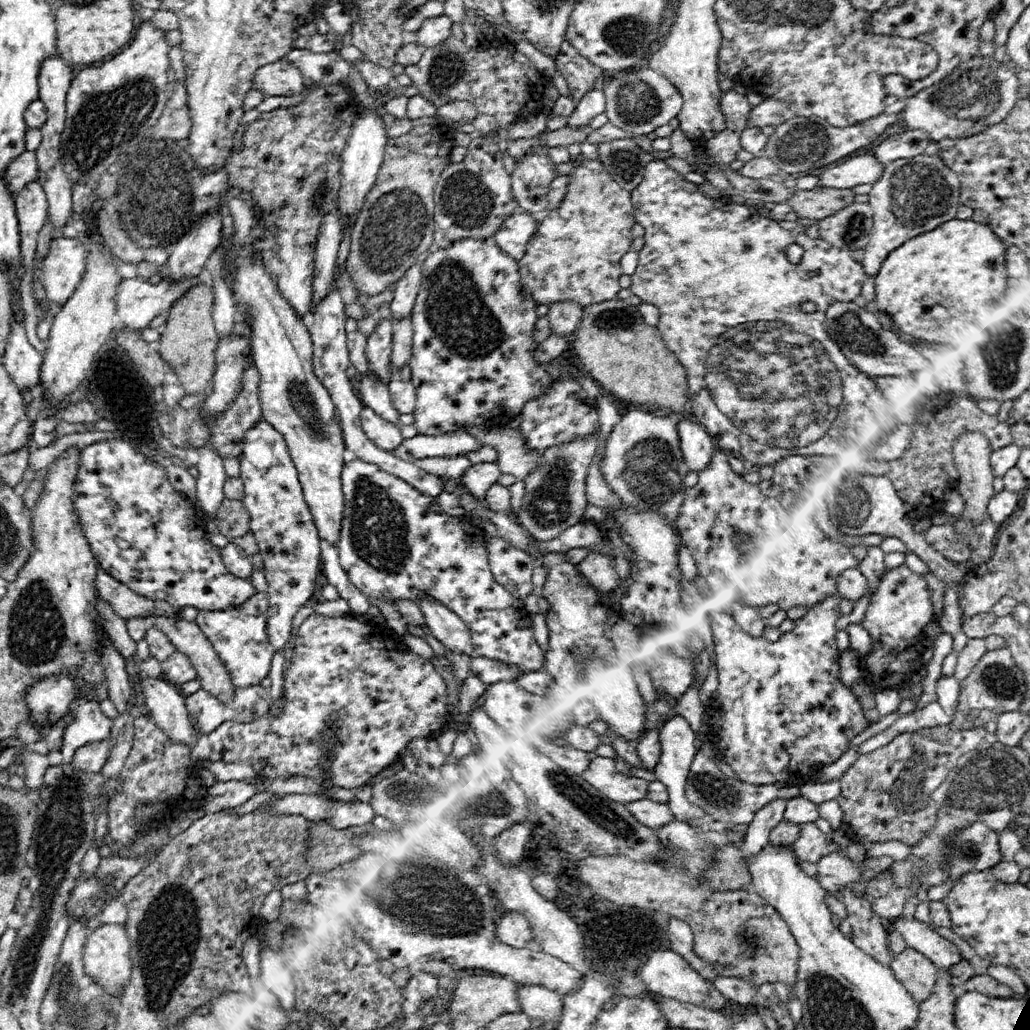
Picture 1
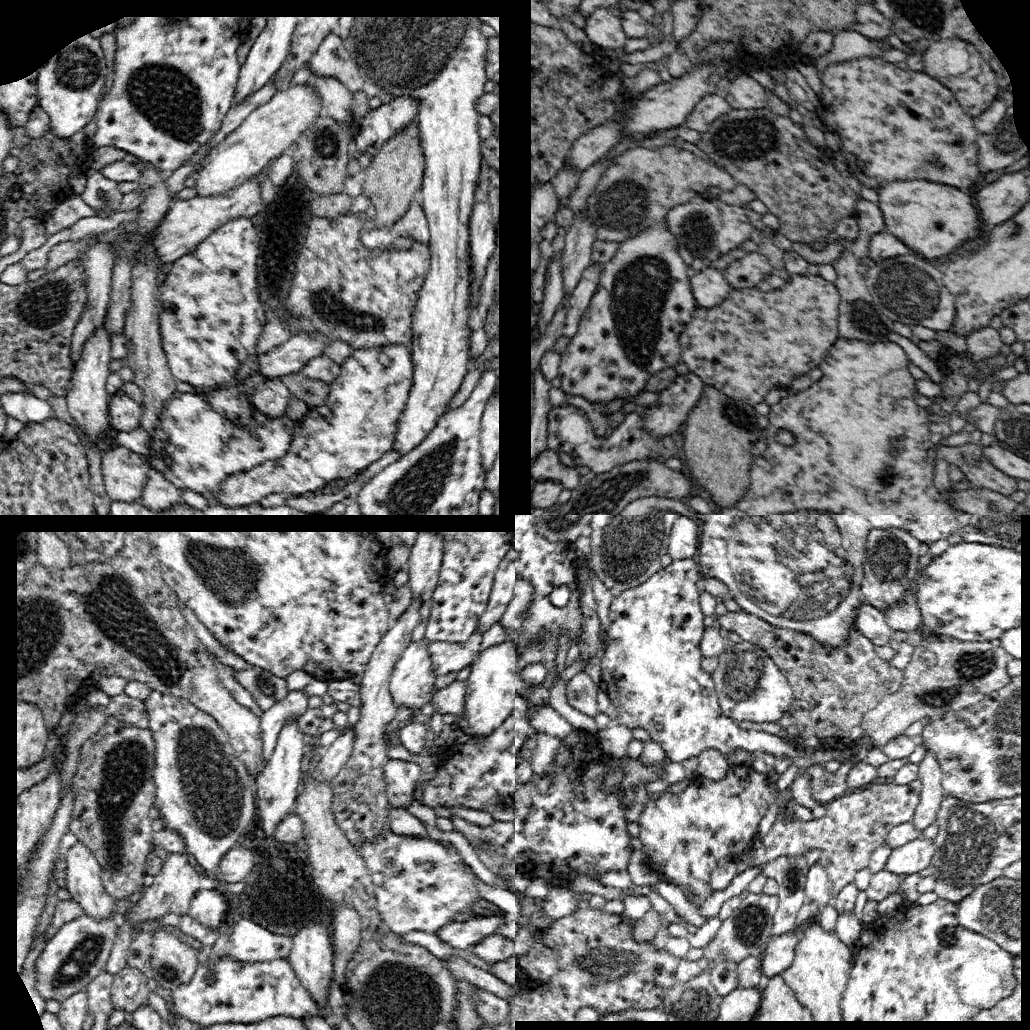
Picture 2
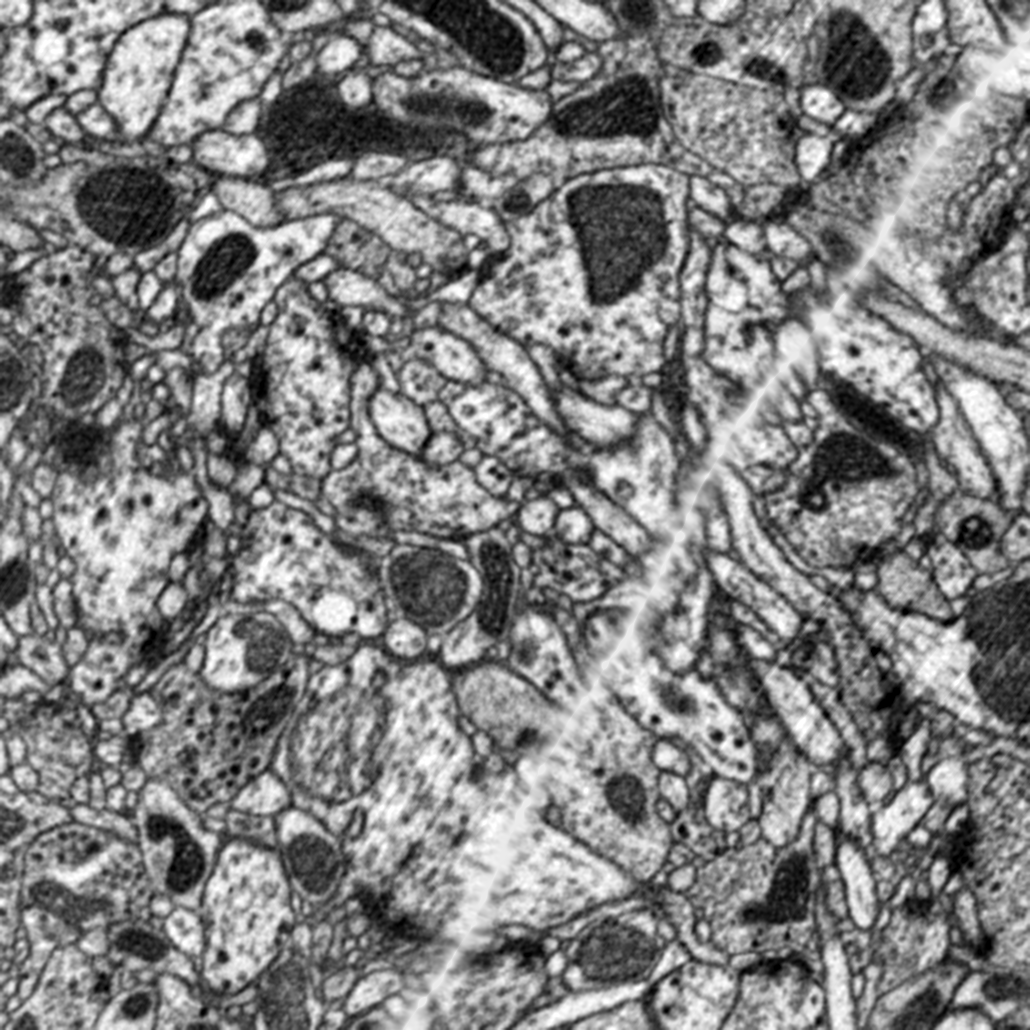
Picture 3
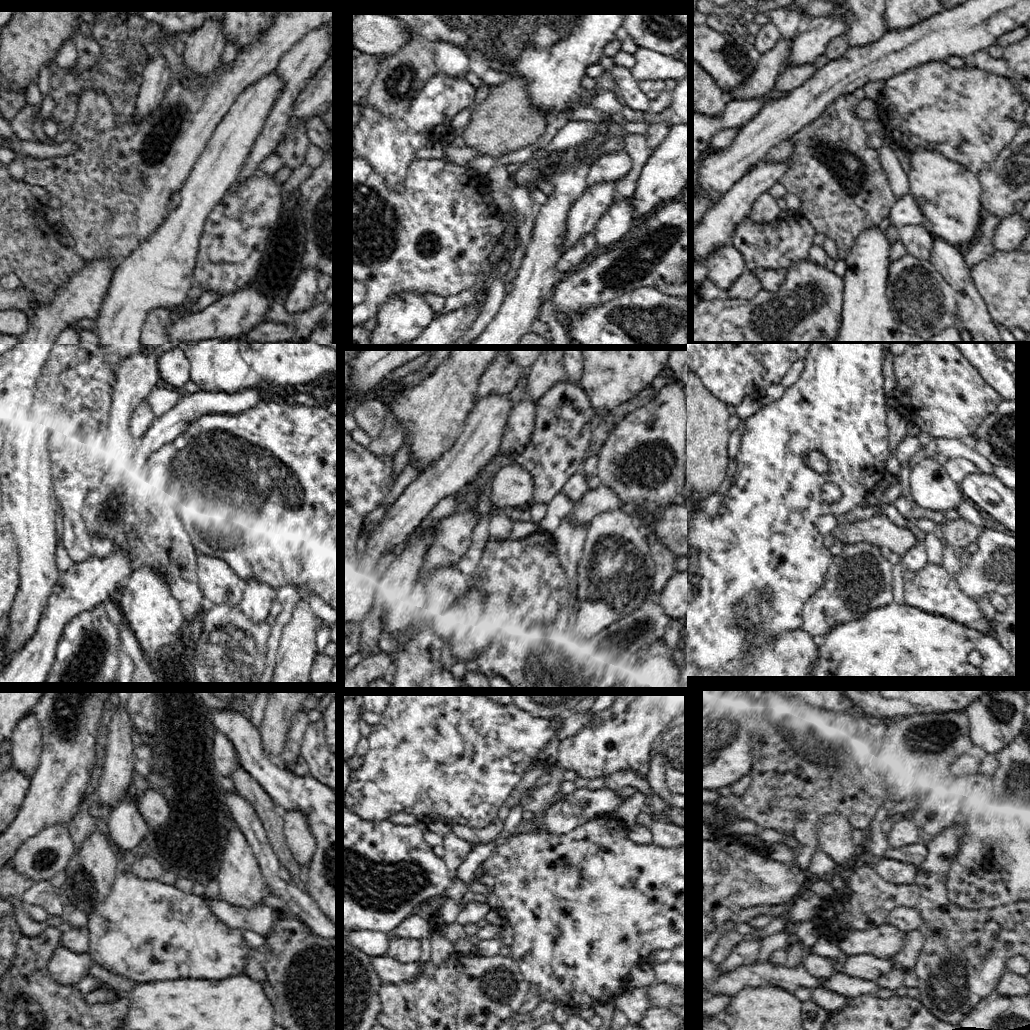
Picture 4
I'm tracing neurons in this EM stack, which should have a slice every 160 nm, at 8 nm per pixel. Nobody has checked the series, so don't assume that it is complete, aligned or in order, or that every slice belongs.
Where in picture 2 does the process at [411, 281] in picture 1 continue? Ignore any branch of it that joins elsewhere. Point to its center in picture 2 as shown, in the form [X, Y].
[578, 300]

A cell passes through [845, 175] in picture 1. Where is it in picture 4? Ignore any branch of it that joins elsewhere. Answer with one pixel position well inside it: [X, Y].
[931, 484]

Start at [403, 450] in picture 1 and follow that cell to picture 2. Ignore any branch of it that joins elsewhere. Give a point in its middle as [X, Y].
[568, 429]

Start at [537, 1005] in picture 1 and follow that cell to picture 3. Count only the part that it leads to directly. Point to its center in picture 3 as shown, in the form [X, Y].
[342, 53]

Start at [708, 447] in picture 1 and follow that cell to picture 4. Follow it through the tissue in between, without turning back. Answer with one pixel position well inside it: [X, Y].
[679, 597]

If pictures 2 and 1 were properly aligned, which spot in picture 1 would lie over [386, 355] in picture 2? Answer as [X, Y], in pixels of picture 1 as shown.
[262, 454]

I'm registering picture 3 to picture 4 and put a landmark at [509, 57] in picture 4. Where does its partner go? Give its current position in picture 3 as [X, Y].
[982, 625]

